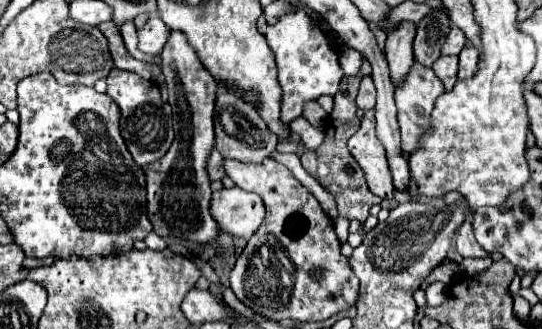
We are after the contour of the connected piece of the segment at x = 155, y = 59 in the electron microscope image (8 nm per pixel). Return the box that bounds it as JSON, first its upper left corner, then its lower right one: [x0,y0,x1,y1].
[120,21,161,67]

